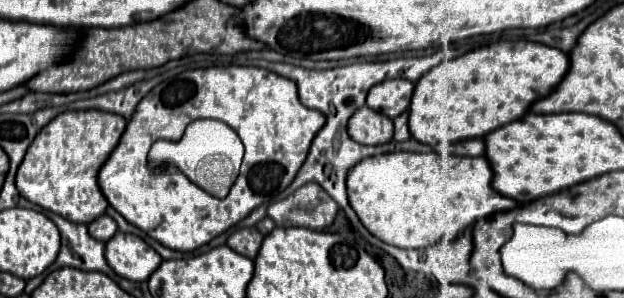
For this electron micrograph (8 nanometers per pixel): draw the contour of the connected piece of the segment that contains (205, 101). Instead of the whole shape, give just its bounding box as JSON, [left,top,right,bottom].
[97,66,323,252]

